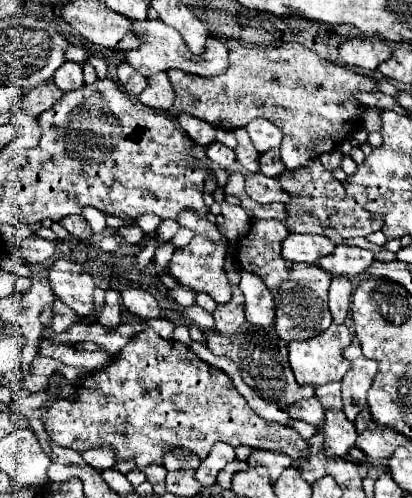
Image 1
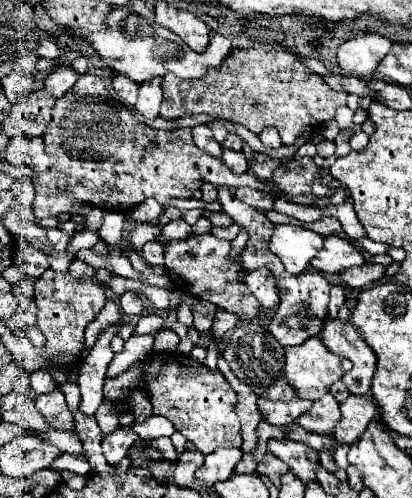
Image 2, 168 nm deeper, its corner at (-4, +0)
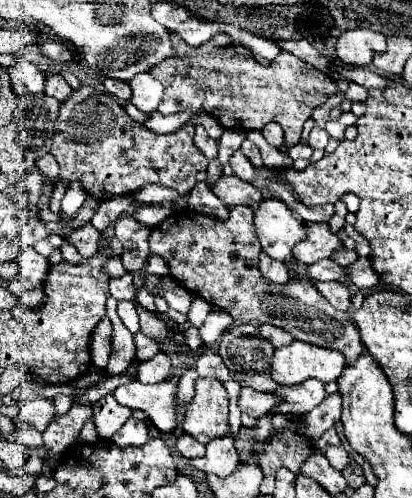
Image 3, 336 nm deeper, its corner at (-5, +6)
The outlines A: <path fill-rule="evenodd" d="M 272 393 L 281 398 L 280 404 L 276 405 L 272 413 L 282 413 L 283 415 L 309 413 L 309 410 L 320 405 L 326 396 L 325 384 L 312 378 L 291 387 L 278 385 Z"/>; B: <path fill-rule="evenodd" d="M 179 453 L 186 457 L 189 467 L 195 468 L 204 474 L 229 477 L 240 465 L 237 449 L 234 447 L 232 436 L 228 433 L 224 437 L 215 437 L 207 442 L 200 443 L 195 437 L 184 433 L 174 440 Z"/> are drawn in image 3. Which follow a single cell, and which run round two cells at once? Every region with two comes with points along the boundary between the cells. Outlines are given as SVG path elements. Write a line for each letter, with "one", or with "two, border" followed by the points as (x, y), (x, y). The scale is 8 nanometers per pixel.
A: one
B: two, border (205, 444), (202, 455), (193, 457), (188, 462)

